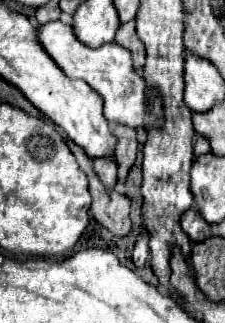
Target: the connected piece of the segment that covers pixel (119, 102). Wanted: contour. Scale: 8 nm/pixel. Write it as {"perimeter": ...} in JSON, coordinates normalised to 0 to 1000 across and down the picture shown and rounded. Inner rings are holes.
{"perimeter":[[[249,62],[169,80],[169,130],[196,142],[196,161],[231,173],[249,204],[284,217],[302,241],[356,241],[373,248],[409,279],[427,279],[462,310],[462,359],[489,378],[560,384],[578,396],[604,396],[613,409],[640,409],[649,378],[720,390],[720,322],[711,303],[684,297],[676,322],[658,322],[649,303],[649,260],[631,248],[631,217],[596,217],[587,173],[542,142],[489,130],[444,149],[391,149],[373,142],[320,99],[320,80]]]}

